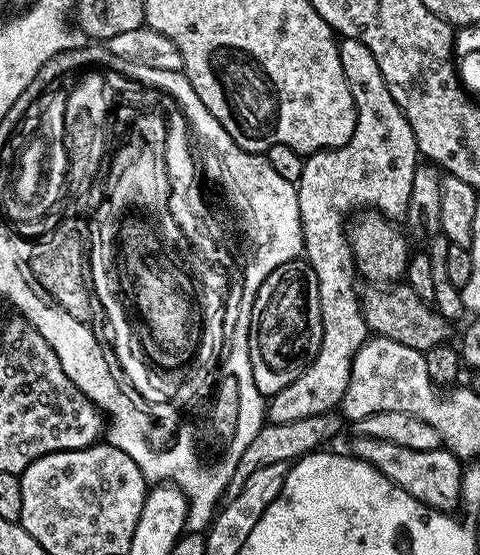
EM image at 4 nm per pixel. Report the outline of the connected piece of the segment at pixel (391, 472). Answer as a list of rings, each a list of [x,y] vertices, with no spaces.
[[[355,436],[352,439],[350,455],[358,460],[369,462],[385,478],[389,478],[401,490],[417,498],[422,504],[427,504],[439,512],[456,511],[461,504],[463,494],[463,469],[460,457],[454,452],[448,452],[440,446],[437,450],[409,450],[406,446],[397,446],[393,442],[385,442],[368,436]]]

